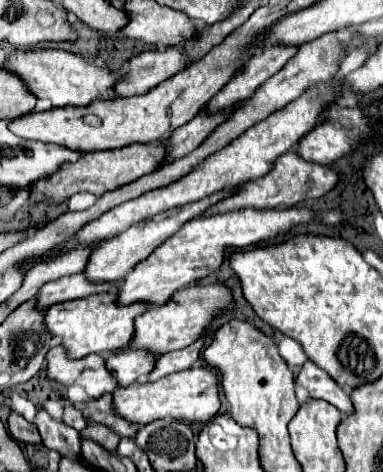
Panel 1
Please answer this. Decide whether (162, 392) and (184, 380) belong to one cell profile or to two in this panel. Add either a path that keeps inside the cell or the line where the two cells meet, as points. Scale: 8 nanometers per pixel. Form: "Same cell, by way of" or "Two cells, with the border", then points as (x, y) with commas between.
Same cell, by way of (172, 392)

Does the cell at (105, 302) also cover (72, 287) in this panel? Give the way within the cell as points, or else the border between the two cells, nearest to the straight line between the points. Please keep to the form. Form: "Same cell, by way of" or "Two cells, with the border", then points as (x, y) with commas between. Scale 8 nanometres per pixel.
Two cells, with the border (42, 310), (45, 307), (49, 307), (49, 305), (60, 303), (61, 301), (80, 299), (95, 293), (104, 293), (111, 290)

